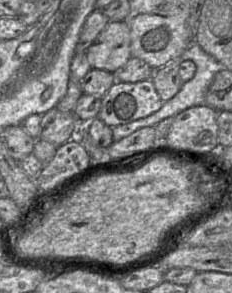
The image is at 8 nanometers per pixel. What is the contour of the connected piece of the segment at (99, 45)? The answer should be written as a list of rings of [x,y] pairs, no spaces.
[[[109,21],[86,49],[91,68],[115,73],[131,58],[131,37],[124,21]]]

